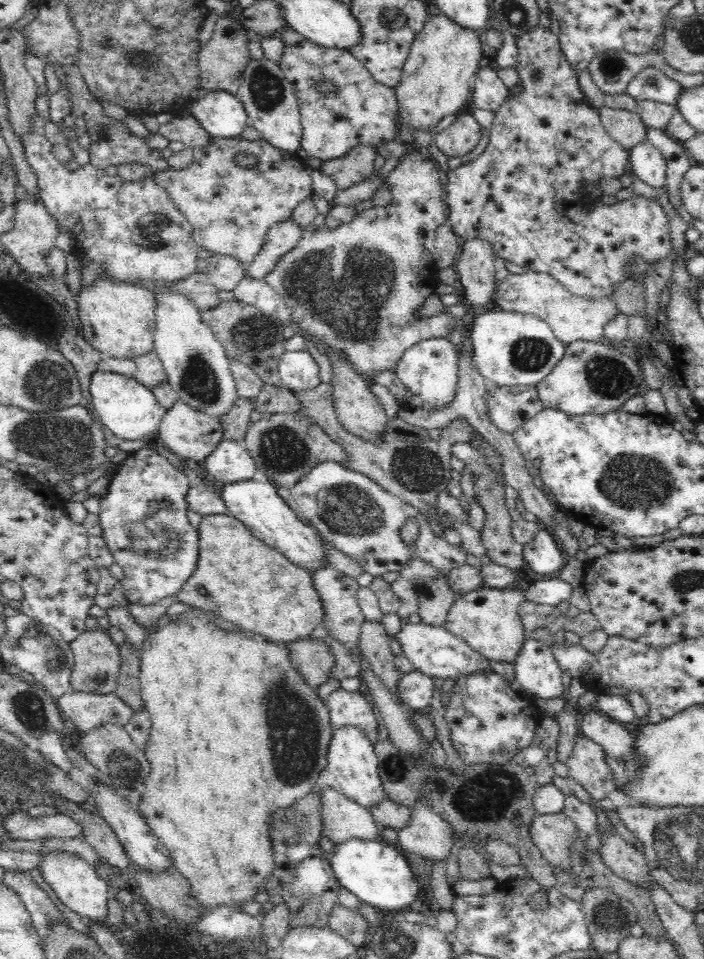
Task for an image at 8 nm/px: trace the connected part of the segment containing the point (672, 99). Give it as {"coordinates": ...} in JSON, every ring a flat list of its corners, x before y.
{"coordinates":[[644,68,626,88,626,94,638,102,656,100,656,102,676,104,680,92,682,86,678,86,674,80,664,76,658,68]]}

